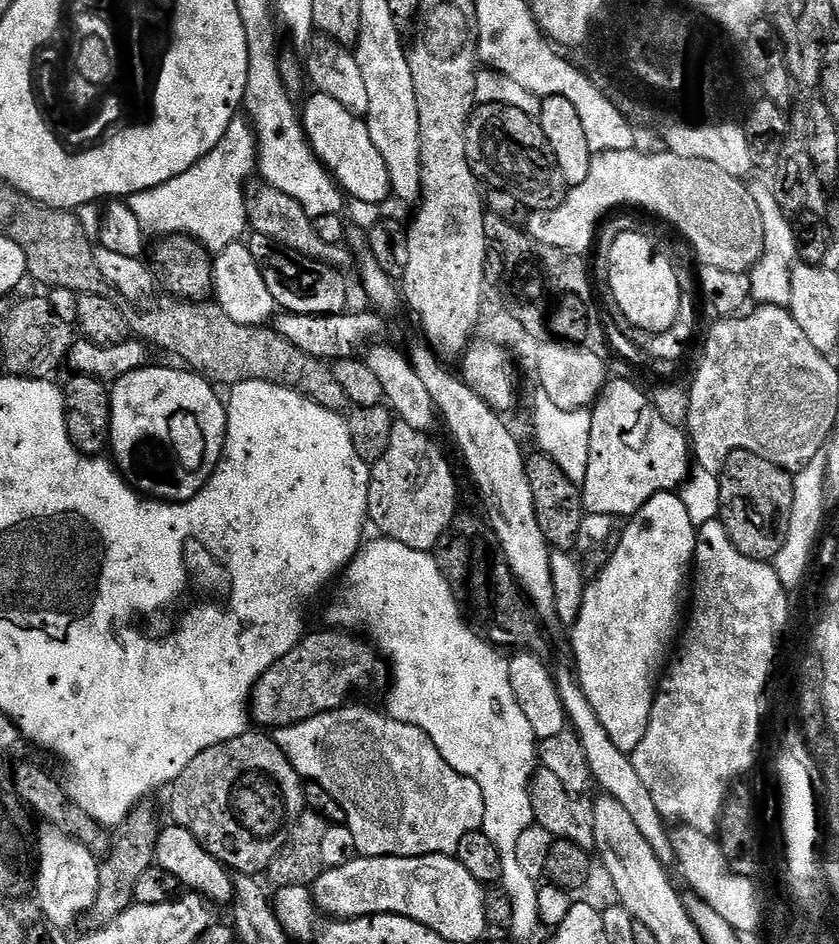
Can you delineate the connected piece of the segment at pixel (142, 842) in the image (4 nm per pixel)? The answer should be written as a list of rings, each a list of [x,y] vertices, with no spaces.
[[[144,802],[137,806],[124,823],[115,829],[110,840],[108,855],[103,857],[100,865],[100,881],[98,882],[98,898],[94,902],[90,913],[93,925],[103,926],[118,914],[131,908],[136,899],[138,878],[146,874],[156,864],[156,843],[160,837],[161,821],[156,821],[156,812],[151,803]]]

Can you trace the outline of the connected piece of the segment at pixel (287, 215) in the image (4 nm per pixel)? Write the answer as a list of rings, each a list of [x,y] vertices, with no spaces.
[[[263,178],[253,179],[248,187],[244,189],[244,201],[246,202],[248,226],[255,235],[270,238],[276,244],[281,244],[284,248],[289,248],[298,254],[314,258],[330,265],[332,268],[346,270],[349,265],[353,265],[354,257],[350,248],[344,244],[327,244],[322,242],[322,238],[318,238],[318,230],[316,229],[313,217],[308,216],[306,210],[302,210],[302,206],[298,206],[298,202],[294,202],[294,198],[290,198],[288,194],[282,194],[282,190],[274,190],[274,186],[270,186]]]

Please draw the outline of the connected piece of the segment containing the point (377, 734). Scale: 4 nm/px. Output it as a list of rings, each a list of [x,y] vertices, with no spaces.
[[[355,703],[289,728],[275,729],[276,744],[290,758],[300,777],[317,783],[322,790],[330,790],[338,798],[338,806],[346,810],[346,827],[354,834],[360,856],[453,855],[466,834],[484,827],[486,802],[478,782],[458,774],[418,726],[398,722],[383,711],[375,712]]]

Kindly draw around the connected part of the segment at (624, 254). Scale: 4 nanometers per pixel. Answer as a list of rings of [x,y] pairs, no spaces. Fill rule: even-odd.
[[[624,232],[607,247],[610,250],[610,287],[630,322],[650,332],[664,332],[675,326],[681,292],[672,256],[659,252],[655,242],[640,232]]]

